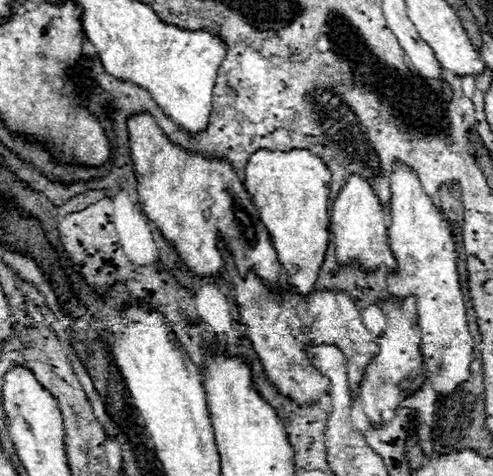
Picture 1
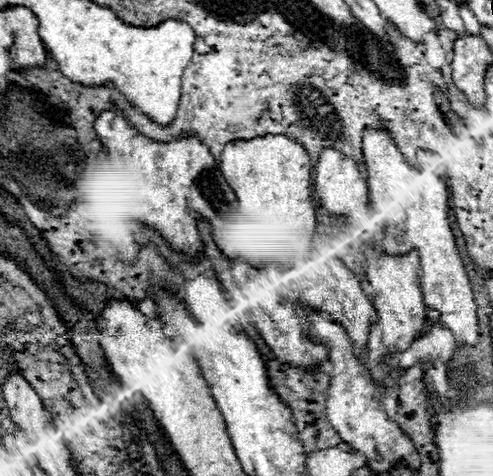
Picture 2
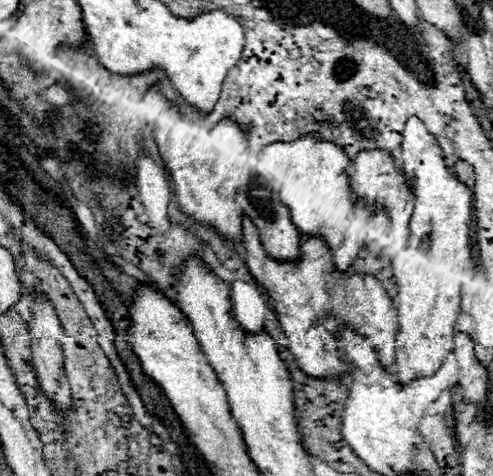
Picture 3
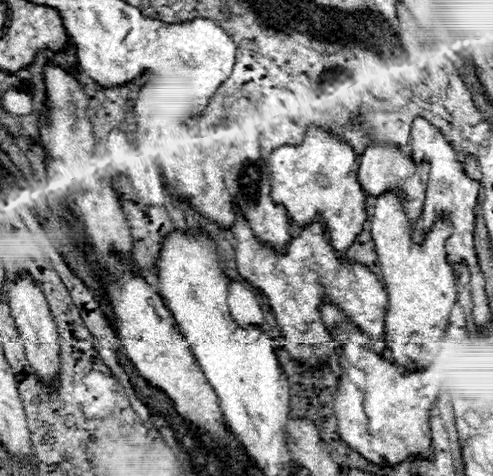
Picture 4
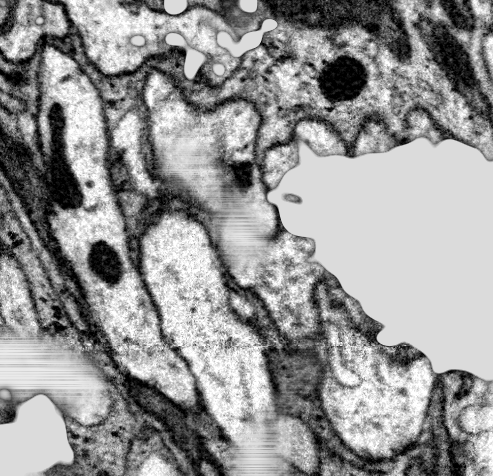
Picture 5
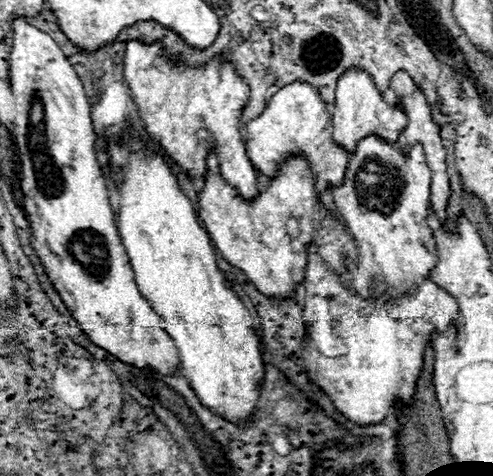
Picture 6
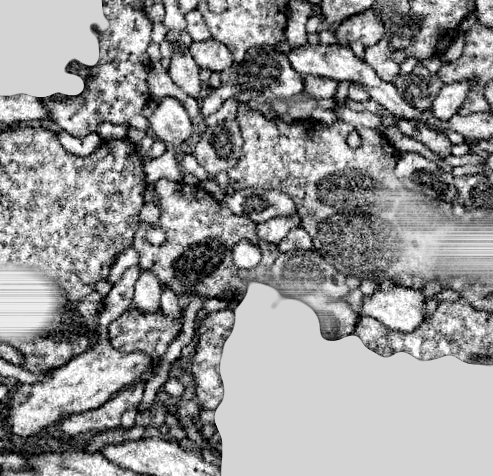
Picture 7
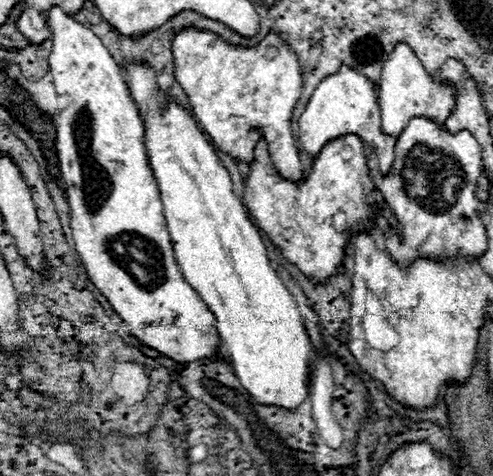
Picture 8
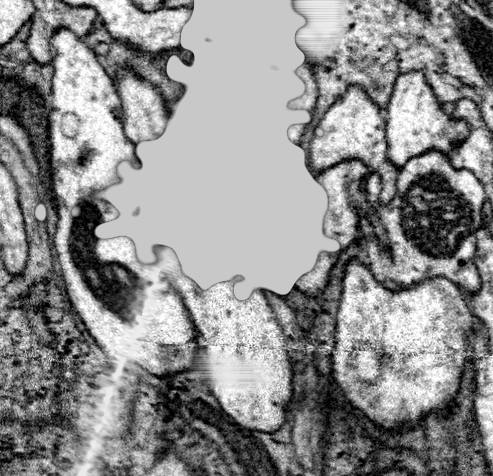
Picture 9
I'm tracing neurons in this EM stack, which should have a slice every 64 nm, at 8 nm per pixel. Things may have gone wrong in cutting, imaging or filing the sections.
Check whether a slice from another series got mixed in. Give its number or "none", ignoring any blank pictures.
7

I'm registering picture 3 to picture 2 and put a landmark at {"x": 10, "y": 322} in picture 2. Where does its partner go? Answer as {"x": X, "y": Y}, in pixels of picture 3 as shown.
{"x": 52, "y": 319}

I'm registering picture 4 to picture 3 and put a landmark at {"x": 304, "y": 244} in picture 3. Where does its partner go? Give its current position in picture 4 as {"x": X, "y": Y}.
{"x": 299, "y": 245}

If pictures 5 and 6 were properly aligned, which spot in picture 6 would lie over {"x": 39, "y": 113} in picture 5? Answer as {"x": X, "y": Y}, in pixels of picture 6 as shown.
{"x": 19, "y": 98}

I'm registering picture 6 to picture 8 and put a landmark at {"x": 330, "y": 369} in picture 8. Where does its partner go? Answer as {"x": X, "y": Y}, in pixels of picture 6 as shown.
{"x": 277, "y": 373}

